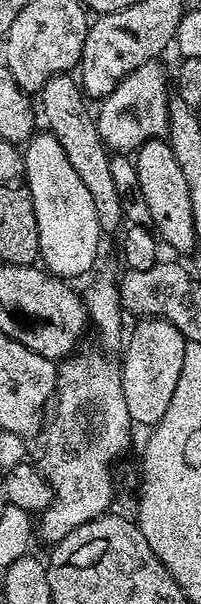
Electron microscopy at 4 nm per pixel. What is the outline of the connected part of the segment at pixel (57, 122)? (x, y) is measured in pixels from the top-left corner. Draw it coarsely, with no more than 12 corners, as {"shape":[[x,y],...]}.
{"shape":[[79,82],[38,92],[47,130],[90,192],[98,225],[125,220],[95,114]]}

